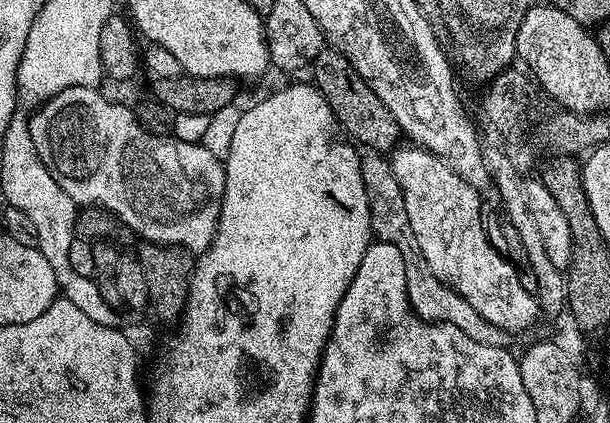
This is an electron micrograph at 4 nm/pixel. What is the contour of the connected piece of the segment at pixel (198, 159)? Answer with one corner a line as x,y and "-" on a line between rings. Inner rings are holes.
94,87
67,88
63,92
57,93
32,114
35,116
29,119
31,139
37,156
44,163
45,169
49,171
57,185
80,208
104,207
109,214
115,216
119,222
125,224
131,230
132,236
138,237
140,235
138,237
140,240
157,243
160,247
182,247
191,253
206,251
207,246
213,241
215,230
219,224
221,201
225,193
225,173
227,172
224,160
219,159
213,153
209,153
209,149
205,149
202,142
190,144
175,138
173,134
154,135
145,129
141,129
134,110
130,106
126,107
123,103
110,103
101,92
102,90

